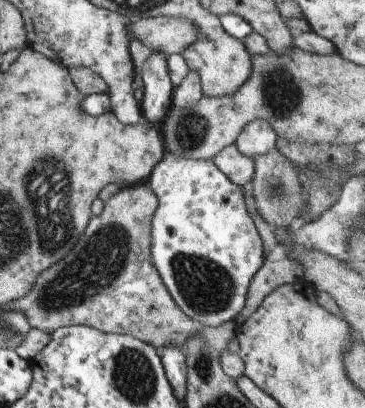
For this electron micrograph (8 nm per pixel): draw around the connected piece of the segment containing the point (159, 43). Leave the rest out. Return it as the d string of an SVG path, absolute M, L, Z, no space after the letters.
M176 16L135 19L126 26L126 32L130 41L140 40L149 51L160 52L166 57L180 54L198 40L198 28Z

